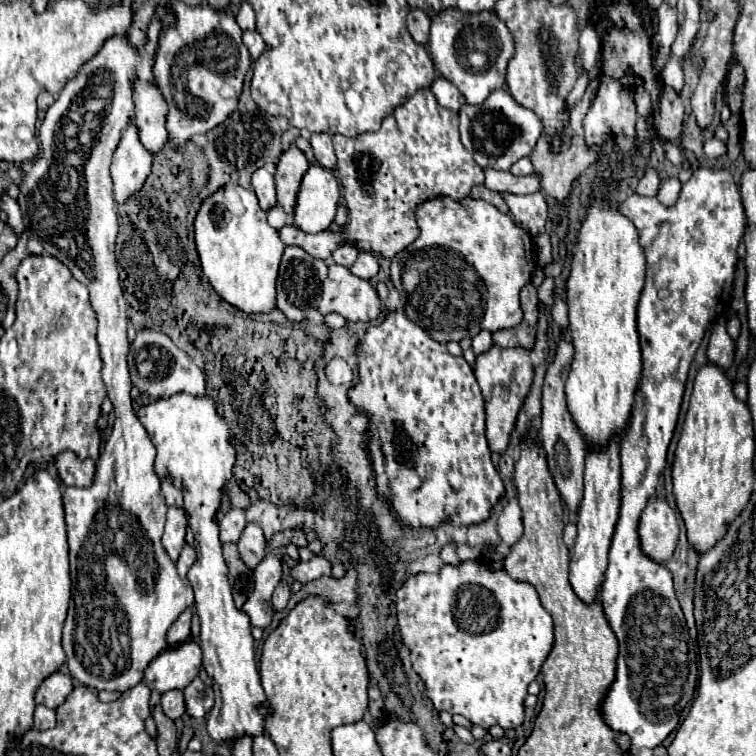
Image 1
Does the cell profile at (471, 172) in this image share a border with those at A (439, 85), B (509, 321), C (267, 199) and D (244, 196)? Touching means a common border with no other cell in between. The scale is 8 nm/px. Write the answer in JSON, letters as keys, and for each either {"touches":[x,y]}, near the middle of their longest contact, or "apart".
{"A":{"touches":[439,103]},"B":{"touches":[416,220]},"C":"apart","D":{"touches":[280,238]}}

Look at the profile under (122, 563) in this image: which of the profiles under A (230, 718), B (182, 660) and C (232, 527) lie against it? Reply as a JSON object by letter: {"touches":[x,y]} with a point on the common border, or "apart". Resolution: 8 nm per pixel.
{"A":{"touches":[152,443]},"B":{"touches":[151,661]},"C":"apart"}

